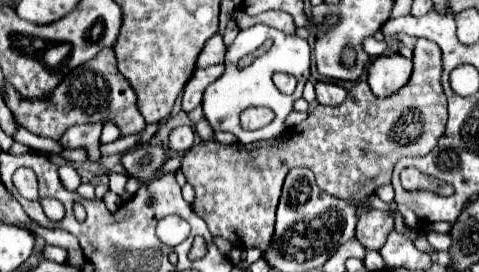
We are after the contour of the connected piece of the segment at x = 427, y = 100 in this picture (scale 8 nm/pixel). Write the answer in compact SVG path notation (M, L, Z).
M419 38L413 50L413 60L415 60L415 68L409 84L401 88L401 92L385 100L373 96L373 92L369 92L369 84L365 80L359 80L351 88L347 100L341 106L337 108L317 106L315 112L311 112L305 122L287 128L283 136L277 140L231 144L231 146L223 146L217 142L201 142L191 150L187 150L181 160L181 172L185 174L185 180L195 188L195 204L193 204L195 214L207 222L209 232L213 236L217 234L227 240L231 238L235 248L265 250L273 236L275 208L280 200L283 180L289 174L289 170L295 166L305 166L313 170L319 188L335 198L347 200L357 210L357 214L369 212L371 208L367 206L367 196L373 196L379 186L391 184L395 162L405 156L429 154L445 132L447 100L441 88L441 50L435 42Z

